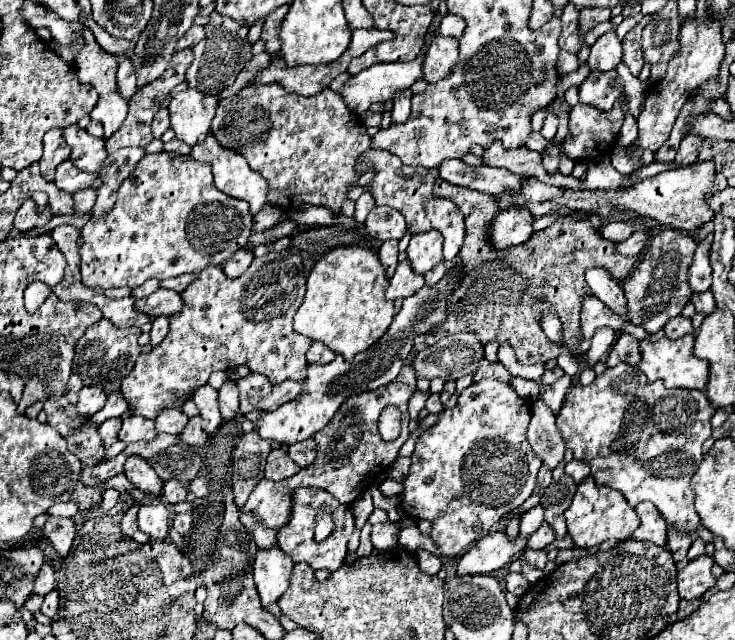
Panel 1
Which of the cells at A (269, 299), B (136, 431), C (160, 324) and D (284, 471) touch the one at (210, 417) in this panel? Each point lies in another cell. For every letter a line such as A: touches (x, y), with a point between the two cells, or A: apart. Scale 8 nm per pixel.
A: touches (198, 388)
B: apart
C: apart
D: apart

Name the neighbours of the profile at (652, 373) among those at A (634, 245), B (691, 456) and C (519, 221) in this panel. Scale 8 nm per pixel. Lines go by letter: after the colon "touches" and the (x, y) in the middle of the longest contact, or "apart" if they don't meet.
A: apart
B: touches (664, 384)
C: apart

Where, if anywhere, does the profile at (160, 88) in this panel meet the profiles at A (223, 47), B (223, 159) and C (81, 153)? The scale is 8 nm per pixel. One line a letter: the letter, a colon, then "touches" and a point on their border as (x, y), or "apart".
A: touches (190, 64)
B: apart
C: touches (105, 147)

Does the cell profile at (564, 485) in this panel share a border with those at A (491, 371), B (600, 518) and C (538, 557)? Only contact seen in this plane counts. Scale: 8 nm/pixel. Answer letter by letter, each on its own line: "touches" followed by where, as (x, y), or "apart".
A: apart
B: touches (568, 508)
C: apart

